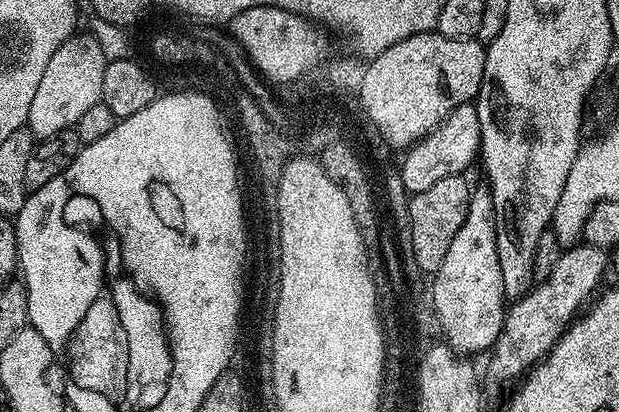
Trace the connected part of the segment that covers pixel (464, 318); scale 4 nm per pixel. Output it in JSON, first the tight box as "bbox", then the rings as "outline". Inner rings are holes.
{"bbox":[433,188,508,355],"outline":[[[475,188],[470,194],[464,227],[456,231],[456,239],[448,246],[448,255],[433,274],[434,312],[441,325],[444,340],[451,349],[463,355],[493,349],[506,318],[508,298],[500,275],[500,259],[496,255],[496,223],[489,188]]]}

